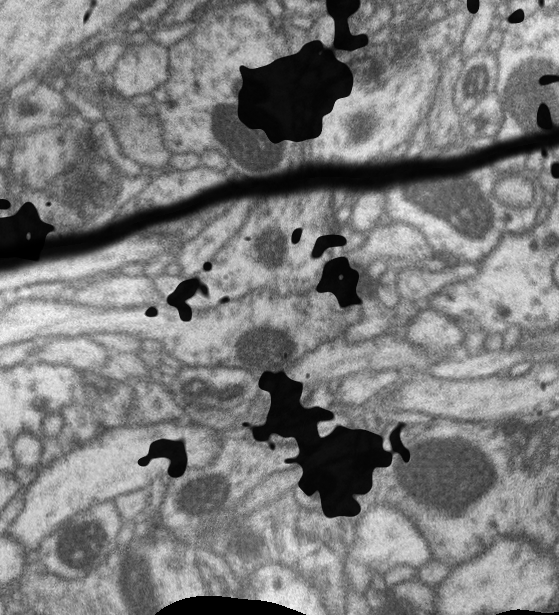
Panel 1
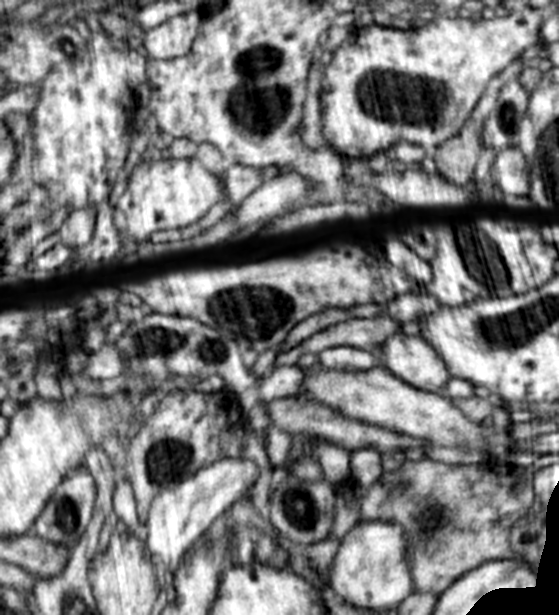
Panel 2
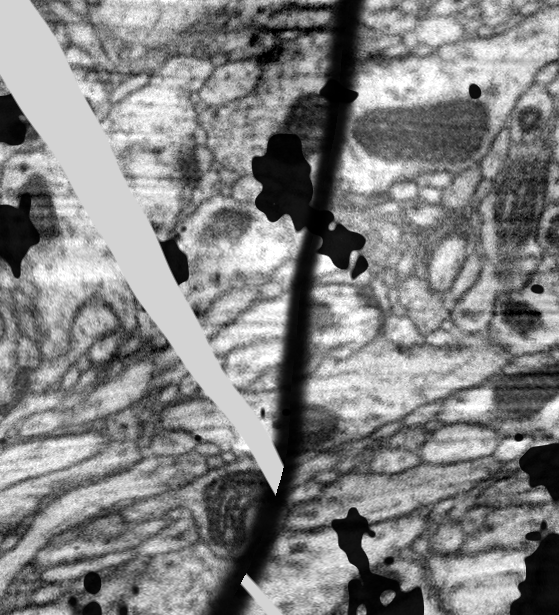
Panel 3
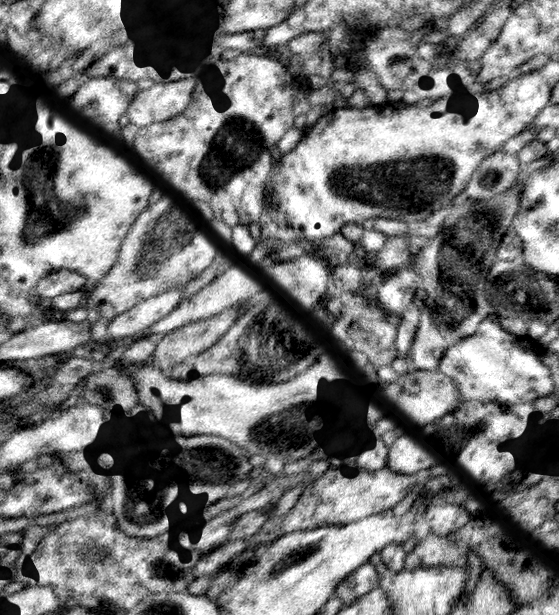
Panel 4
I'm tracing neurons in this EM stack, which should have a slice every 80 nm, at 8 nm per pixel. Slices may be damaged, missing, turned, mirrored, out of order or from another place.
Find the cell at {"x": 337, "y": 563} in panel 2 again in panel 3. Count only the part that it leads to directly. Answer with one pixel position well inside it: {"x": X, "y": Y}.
{"x": 484, "y": 584}

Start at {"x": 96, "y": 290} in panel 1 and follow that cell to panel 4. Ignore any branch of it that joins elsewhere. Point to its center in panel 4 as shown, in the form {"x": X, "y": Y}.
{"x": 175, "y": 348}

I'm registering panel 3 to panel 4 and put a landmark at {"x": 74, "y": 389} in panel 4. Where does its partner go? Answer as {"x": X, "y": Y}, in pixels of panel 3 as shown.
{"x": 132, "y": 445}

